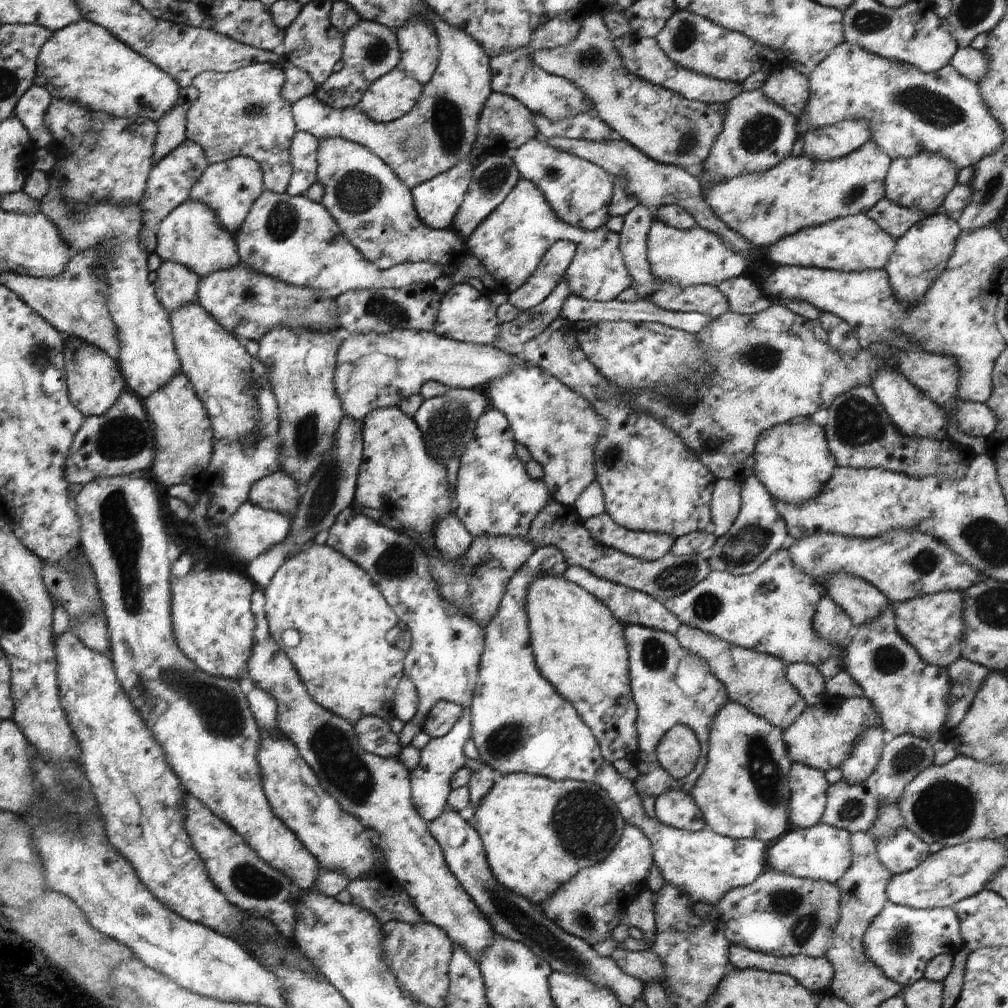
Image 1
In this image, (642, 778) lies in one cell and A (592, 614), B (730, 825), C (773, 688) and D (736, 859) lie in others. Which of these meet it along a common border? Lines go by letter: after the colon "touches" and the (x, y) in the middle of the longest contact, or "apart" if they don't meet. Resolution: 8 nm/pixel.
A: touches (630, 693)
B: touches (706, 746)
C: touches (706, 665)
D: touches (634, 788)

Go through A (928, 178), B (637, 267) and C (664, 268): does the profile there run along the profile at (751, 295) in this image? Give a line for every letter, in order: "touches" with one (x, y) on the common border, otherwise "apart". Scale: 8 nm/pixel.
A: apart
B: touches (722, 297)
C: touches (727, 279)

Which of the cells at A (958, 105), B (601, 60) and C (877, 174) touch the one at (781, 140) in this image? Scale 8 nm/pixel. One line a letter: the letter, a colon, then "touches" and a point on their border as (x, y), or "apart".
A: touches (796, 126)
B: touches (714, 140)
C: touches (744, 173)

